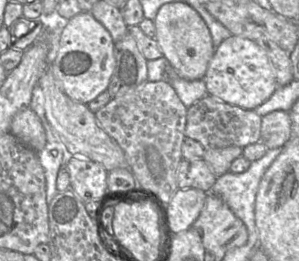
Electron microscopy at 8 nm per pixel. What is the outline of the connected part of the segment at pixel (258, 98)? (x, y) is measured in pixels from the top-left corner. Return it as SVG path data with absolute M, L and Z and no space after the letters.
M236 35L223 40L215 49L203 80L208 95L246 110L263 104L278 87L266 52L255 41Z

